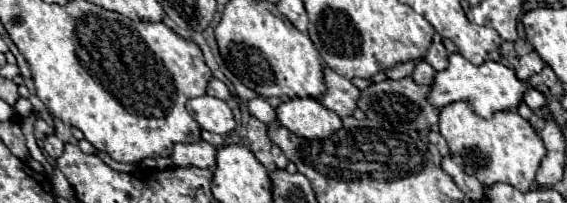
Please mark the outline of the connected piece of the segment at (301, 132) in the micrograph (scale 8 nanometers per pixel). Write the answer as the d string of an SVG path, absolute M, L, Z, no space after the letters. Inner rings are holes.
M296 97L280 103L276 107L276 119L278 125L304 139L324 139L342 127L342 121L336 113L310 97Z

